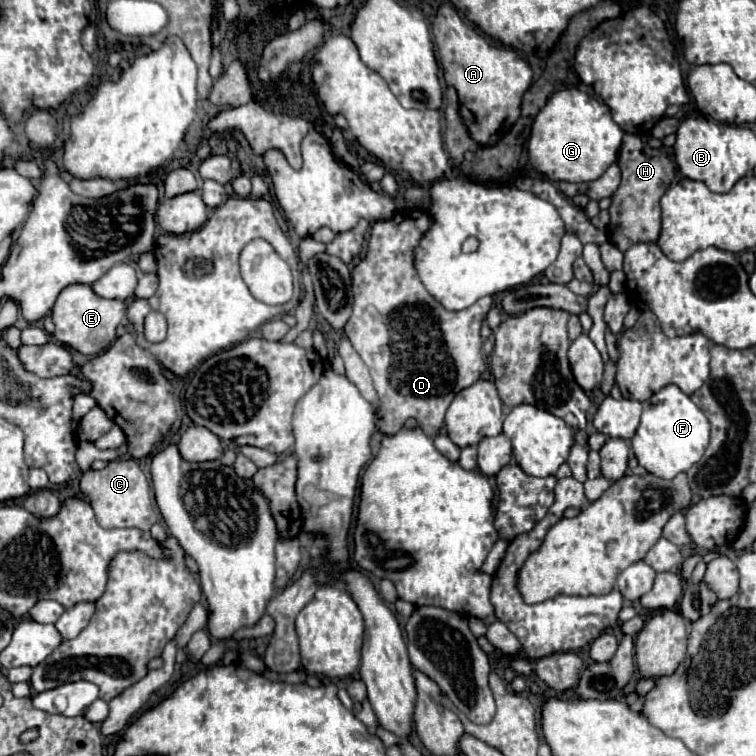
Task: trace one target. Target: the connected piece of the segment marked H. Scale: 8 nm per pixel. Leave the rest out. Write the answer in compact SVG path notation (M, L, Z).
M637 134L623 136L617 164L621 168L623 180L619 190L611 196L611 206L609 206L611 222L607 228L607 236L609 242L613 242L621 252L627 252L633 244L657 242L661 232L659 200L675 176L675 166L663 150L655 150L649 144L641 142Z

